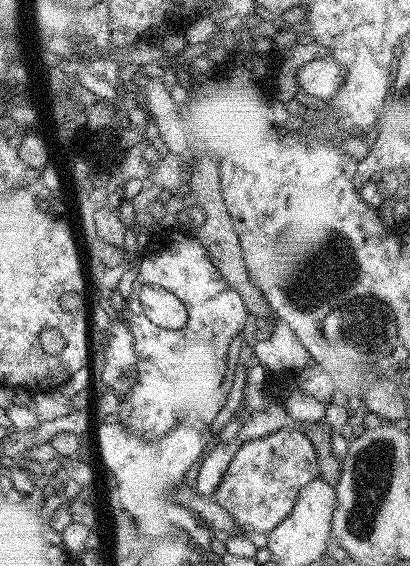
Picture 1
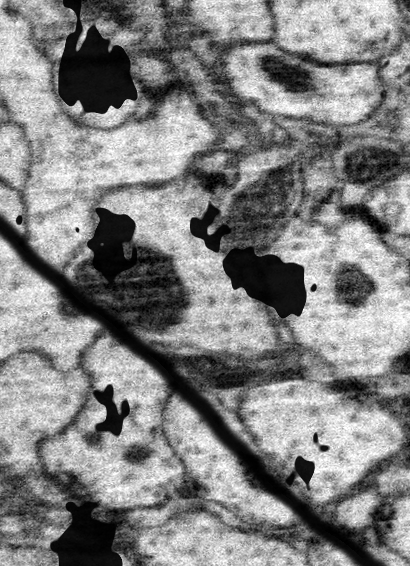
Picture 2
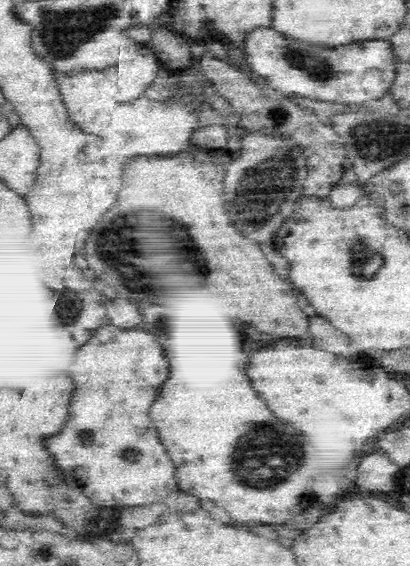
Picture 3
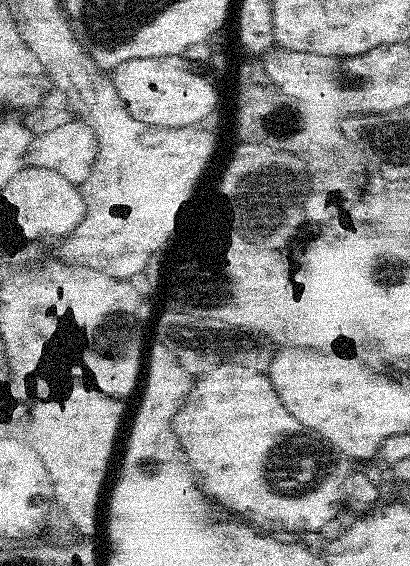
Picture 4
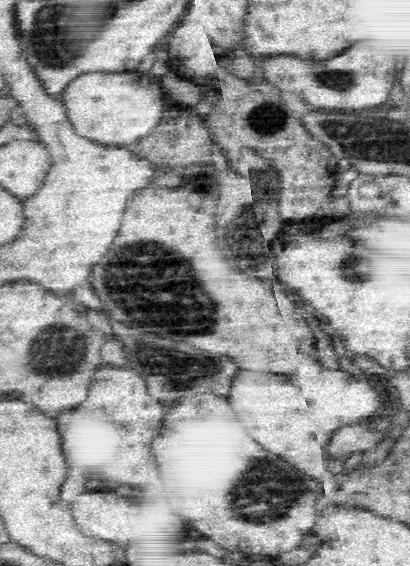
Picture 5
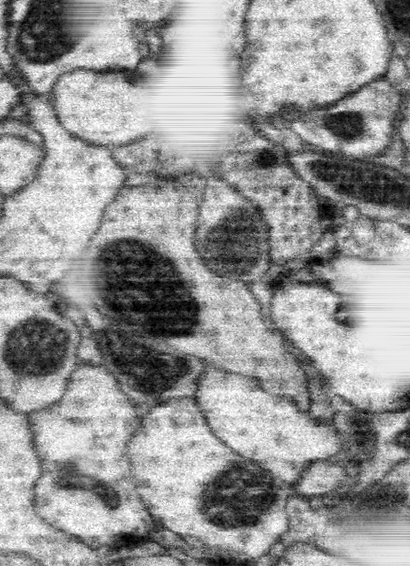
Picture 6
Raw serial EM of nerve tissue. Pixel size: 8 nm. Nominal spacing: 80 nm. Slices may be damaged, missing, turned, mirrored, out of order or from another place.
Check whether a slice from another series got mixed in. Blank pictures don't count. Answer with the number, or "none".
1

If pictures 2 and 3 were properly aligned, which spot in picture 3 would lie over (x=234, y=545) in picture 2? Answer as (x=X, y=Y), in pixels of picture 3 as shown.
(x=227, y=540)

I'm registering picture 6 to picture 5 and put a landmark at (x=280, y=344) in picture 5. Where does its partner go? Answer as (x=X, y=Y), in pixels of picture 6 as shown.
(x=260, y=349)

